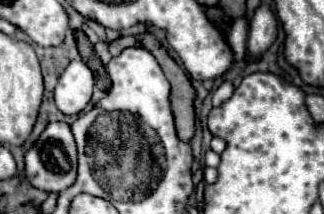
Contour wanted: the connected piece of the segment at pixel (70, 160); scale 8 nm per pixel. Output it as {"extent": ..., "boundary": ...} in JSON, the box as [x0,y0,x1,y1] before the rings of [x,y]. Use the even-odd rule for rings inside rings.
{"extent":[25,121,77,193],"boundary":[[[55,121],[45,127],[35,145],[25,153],[25,177],[35,189],[47,193],[61,193],[75,183],[77,177],[77,147],[71,127],[65,121]]]}

